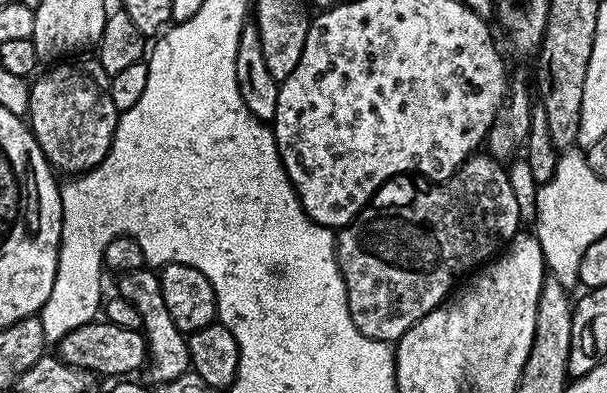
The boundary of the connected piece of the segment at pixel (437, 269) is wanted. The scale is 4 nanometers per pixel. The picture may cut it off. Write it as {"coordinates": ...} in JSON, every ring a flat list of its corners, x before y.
{"coordinates":[[487,153,471,155,450,178,437,182,435,185,432,185,436,187,422,192,421,195,414,196,412,203,400,203,397,207,376,207,377,205,369,205,352,222,339,228,336,235,336,260,340,266,340,272,344,277,344,284,346,285,350,317,363,335,371,339,380,339,383,343,399,341,416,322,422,317,426,317,426,313,430,313,438,304,443,303,445,299,449,298,453,294,454,288,465,276,475,272,481,265,487,264,501,248,512,242,512,238,515,237,516,232,521,230,522,227,522,223,520,223,520,199,516,196,516,191,512,188,512,183,508,180,508,175,504,172,504,167,505,164,501,160,493,159]]}

